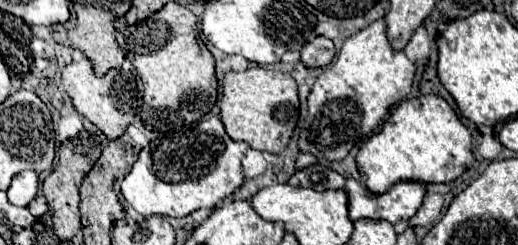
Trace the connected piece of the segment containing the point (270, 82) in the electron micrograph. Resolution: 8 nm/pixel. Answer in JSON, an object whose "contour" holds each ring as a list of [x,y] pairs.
{"contour":[[[261,66],[245,72],[227,72],[223,78],[221,96],[221,120],[233,140],[247,142],[255,150],[267,150],[279,154],[285,150],[299,112],[297,84],[289,74],[265,70]]]}

